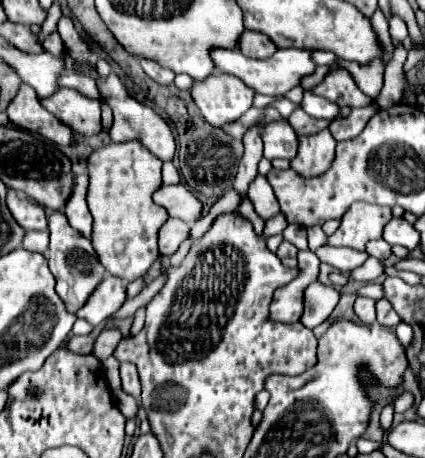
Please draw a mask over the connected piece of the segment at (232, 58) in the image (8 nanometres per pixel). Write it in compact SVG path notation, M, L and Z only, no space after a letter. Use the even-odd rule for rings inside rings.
M213 48L209 56L211 56L217 72L233 74L233 76L241 78L247 86L251 86L257 94L267 94L267 96L283 96L293 86L299 86L301 76L311 74L315 70L315 64L311 60L311 52L293 50L293 48L277 50L273 56L269 56L265 60L245 58L239 50L223 50L223 48Z

